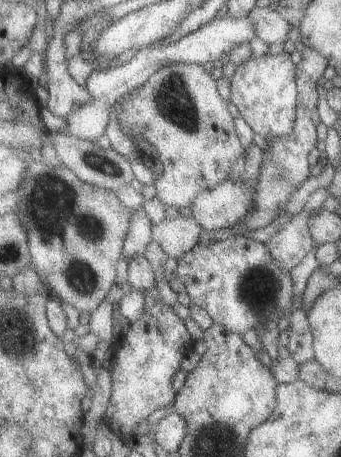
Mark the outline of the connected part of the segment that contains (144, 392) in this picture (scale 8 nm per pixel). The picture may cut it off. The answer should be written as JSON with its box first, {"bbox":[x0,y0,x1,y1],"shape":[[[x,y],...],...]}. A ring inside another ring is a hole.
{"bbox":[103,286,195,440],"shape":[[[157,286],[146,294],[144,313],[130,324],[125,336],[115,343],[117,364],[112,371],[112,395],[103,420],[112,436],[129,440],[155,410],[174,404],[177,393],[171,381],[195,344],[184,321],[175,314],[172,306],[163,302]]]}

